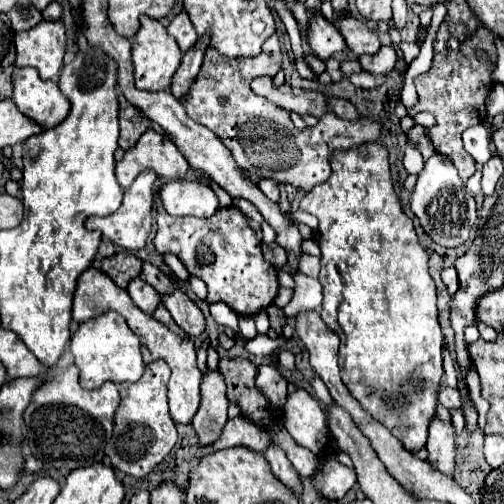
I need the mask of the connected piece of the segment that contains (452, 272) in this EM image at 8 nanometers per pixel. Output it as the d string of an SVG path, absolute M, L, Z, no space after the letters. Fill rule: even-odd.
M446 268L442 272L442 282L446 284L449 294L454 295L458 290L458 274L456 268Z

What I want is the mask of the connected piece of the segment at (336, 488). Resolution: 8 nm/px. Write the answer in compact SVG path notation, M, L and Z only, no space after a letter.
M328 452L320 458L322 470L316 472L312 484L316 492L326 500L342 500L344 494L356 484L356 472L338 462L336 452Z

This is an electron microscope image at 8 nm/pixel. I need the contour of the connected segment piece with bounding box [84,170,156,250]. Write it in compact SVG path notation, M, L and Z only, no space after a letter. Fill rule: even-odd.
M144 170L142 174L138 174L138 178L132 182L132 186L128 190L124 190L122 206L112 216L88 218L84 222L84 226L88 230L98 230L112 244L122 246L126 250L140 250L140 248L144 248L146 240L150 236L150 228L152 228L152 184L154 184L154 180L156 180L156 174L150 172L150 170Z

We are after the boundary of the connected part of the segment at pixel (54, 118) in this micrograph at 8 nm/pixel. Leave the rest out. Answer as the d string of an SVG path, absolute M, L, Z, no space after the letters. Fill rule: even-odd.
M18 68L14 74L14 94L18 110L32 118L42 130L56 128L70 112L70 102L50 80L40 80L36 68Z

